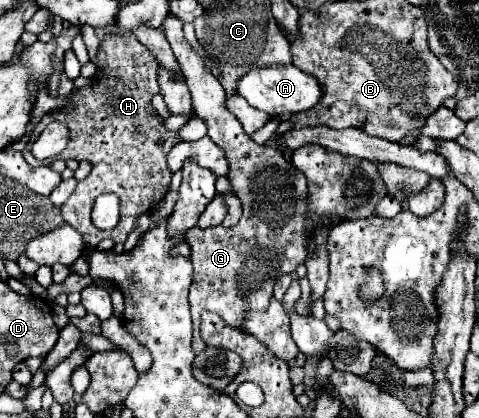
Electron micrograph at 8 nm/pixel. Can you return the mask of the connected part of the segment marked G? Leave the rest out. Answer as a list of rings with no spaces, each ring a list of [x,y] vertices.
[[[166,16],[162,32],[172,46],[172,52],[176,52],[176,60],[190,88],[196,114],[206,120],[208,136],[226,150],[230,162],[228,180],[236,188],[236,196],[242,200],[244,208],[240,222],[232,228],[192,228],[186,234],[184,240],[192,248],[194,262],[190,308],[206,308],[220,314],[222,320],[226,320],[230,326],[242,328],[244,312],[266,310],[276,278],[290,274],[306,260],[306,180],[290,162],[284,160],[280,150],[260,146],[244,134],[238,118],[224,106],[226,94],[218,78],[186,42],[182,22],[176,20],[176,16]]]

